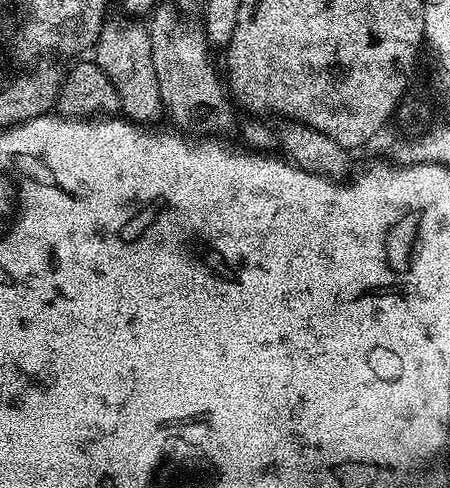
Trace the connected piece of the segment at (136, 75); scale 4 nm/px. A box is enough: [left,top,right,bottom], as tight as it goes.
[94,17,165,124]

